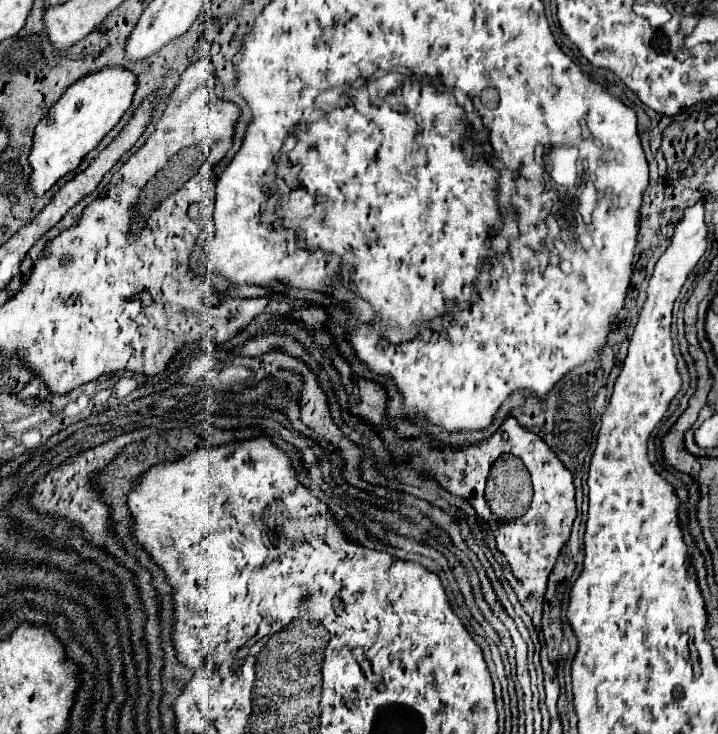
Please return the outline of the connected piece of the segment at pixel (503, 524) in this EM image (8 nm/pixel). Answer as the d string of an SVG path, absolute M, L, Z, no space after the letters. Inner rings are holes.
M509 415L503 425L485 441L477 445L467 445L461 449L451 449L451 447L439 447L437 449L441 457L445 457L445 467L437 467L437 481L451 493L463 495L471 499L475 511L479 513L481 521L485 523L489 537L493 537L495 543L495 559L503 565L505 569L505 579L513 587L517 599L525 607L525 611L531 615L531 619L537 621L537 615L543 607L543 595L547 589L547 579L551 569L555 567L555 561L563 549L563 545L569 541L571 527L577 509L575 509L575 485L573 485L573 475L571 471L557 459L557 455L551 451L551 447L535 433L527 431L517 423L513 415ZM511 453L527 465L531 473L533 495L529 511L525 517L517 521L501 521L497 519L485 499L485 481L489 475L489 467L503 455Z

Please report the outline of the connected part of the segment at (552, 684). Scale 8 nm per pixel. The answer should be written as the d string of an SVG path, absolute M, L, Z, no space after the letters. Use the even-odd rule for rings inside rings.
M547 679L545 681L545 693L547 693L547 709L551 715L557 715L557 699L559 699L559 681Z

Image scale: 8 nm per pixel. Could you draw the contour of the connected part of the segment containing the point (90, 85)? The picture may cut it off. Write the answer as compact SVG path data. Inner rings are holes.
M109 65L77 79L61 95L61 99L49 109L45 119L41 119L41 123L35 129L33 151L29 157L29 163L33 167L31 191L35 195L43 195L57 183L57 179L77 169L81 159L91 149L95 149L101 143L101 139L119 123L119 119L133 101L135 89L137 77L131 69Z

